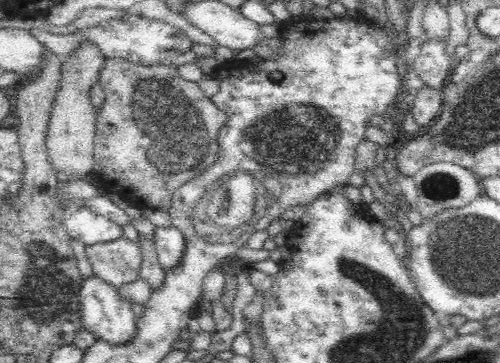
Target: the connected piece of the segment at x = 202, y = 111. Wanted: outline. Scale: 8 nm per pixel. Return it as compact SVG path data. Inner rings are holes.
M108 57L99 70L98 82L103 88L105 101L99 111L94 111L96 132L91 177L99 182L99 190L103 193L118 193L154 217L158 211L169 211L175 191L217 161L218 131L227 121L227 116L210 97L203 95L198 82L181 78L173 66L147 66Z

